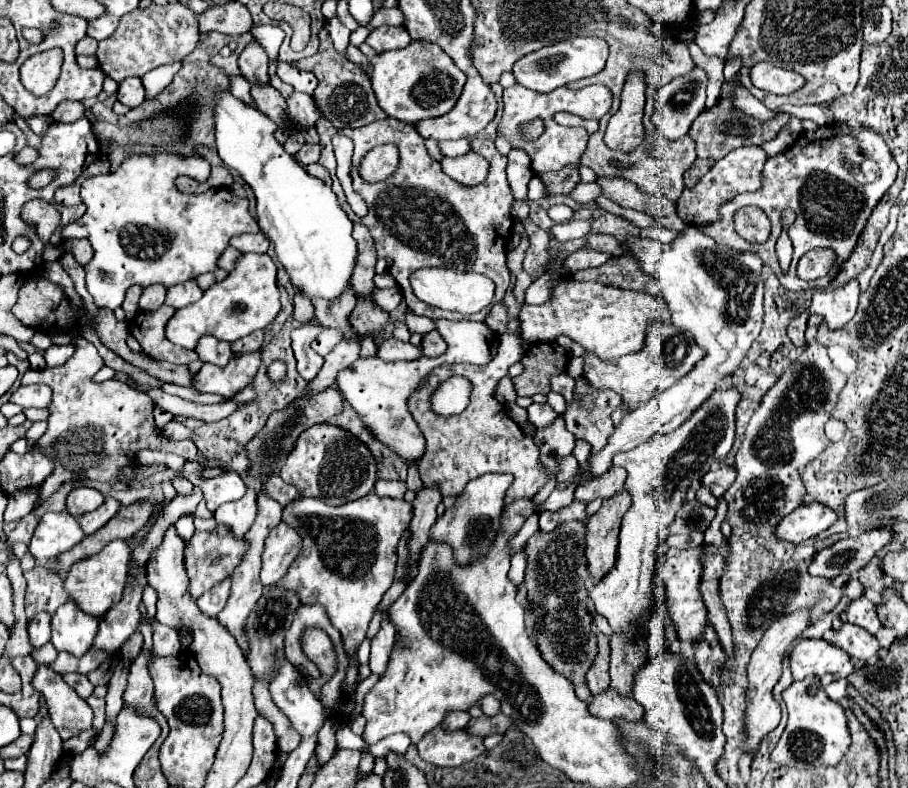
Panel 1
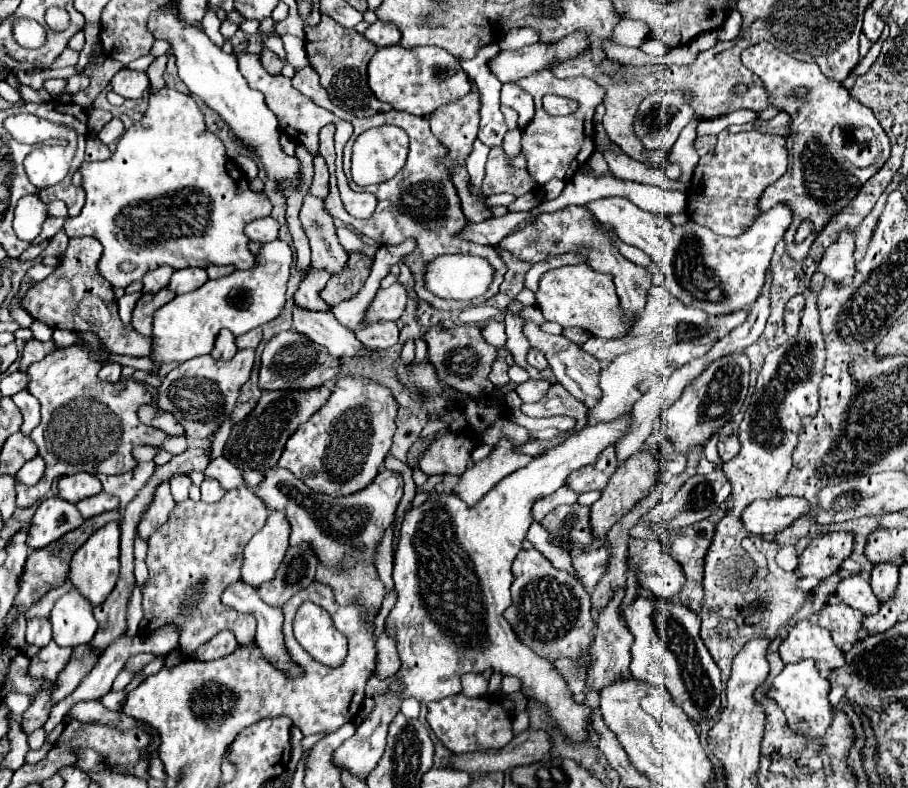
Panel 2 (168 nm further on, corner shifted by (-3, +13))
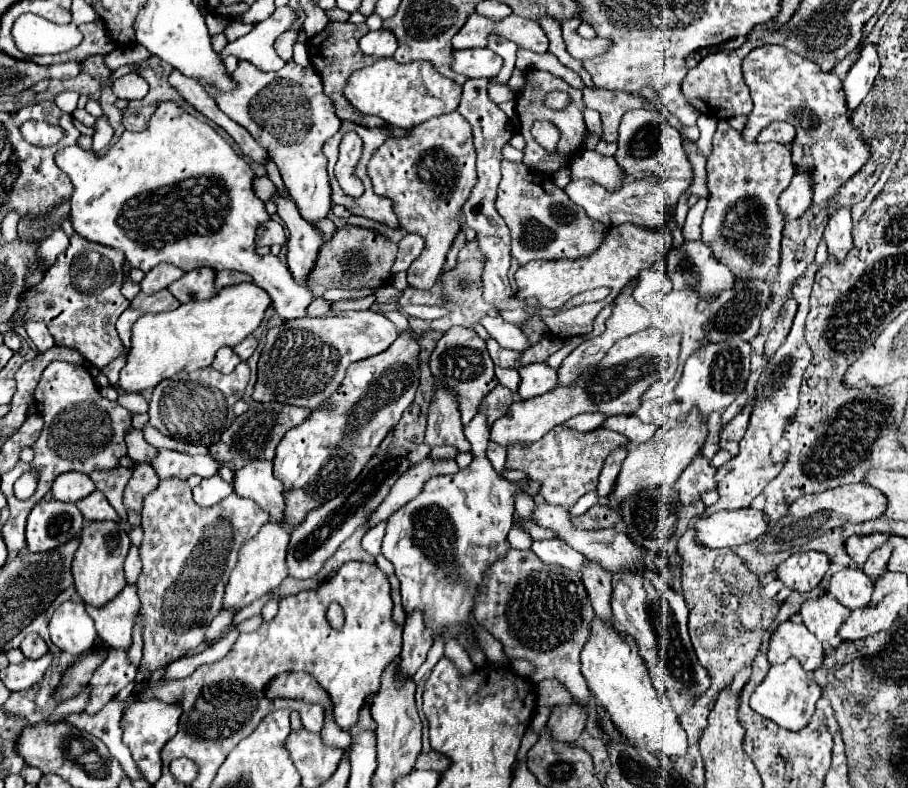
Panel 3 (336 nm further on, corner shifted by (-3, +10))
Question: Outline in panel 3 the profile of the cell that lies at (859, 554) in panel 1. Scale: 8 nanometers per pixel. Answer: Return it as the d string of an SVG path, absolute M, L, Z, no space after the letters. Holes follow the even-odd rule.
M799 551L777 567L777 577L793 591L815 589L825 571L831 565L831 557L823 551Z

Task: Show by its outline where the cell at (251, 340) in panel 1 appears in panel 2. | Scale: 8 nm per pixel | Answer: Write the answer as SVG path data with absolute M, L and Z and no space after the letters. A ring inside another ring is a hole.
M253 328L253 330L249 330L247 334L243 334L243 336L239 336L237 340L235 340L235 344L237 344L237 348L239 350L243 350L243 348L257 348L257 344L261 342L261 328Z

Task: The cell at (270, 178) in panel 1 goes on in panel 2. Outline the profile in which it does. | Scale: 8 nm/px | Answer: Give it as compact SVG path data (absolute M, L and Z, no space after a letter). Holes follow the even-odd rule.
M179 4L171 6L159 6L151 18L147 18L147 28L153 34L155 40L167 40L169 42L169 54L175 58L177 74L185 82L185 86L203 98L209 108L213 108L229 126L231 134L241 140L245 146L249 146L259 160L263 160L265 170L269 178L277 184L283 180L289 180L295 184L299 180L299 160L289 158L281 146L279 146L279 130L277 130L277 118L267 108L263 94L257 90L251 90L245 78L241 76L237 68L237 58L233 54L225 54L219 46L215 46L209 36L193 26L181 20Z

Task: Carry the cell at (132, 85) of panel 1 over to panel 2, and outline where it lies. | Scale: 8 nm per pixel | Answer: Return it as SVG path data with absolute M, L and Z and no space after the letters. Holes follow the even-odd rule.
M121 70L111 80L111 90L123 98L141 98L149 88L149 78L145 72Z

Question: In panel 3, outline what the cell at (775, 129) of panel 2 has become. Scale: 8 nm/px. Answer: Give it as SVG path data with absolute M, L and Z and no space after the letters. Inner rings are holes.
M775 121L775 123L767 125L767 127L759 133L757 141L763 141L763 143L765 143L765 141L791 143L791 141L793 141L793 137L795 137L795 129L793 129L793 125L783 123L783 121Z

